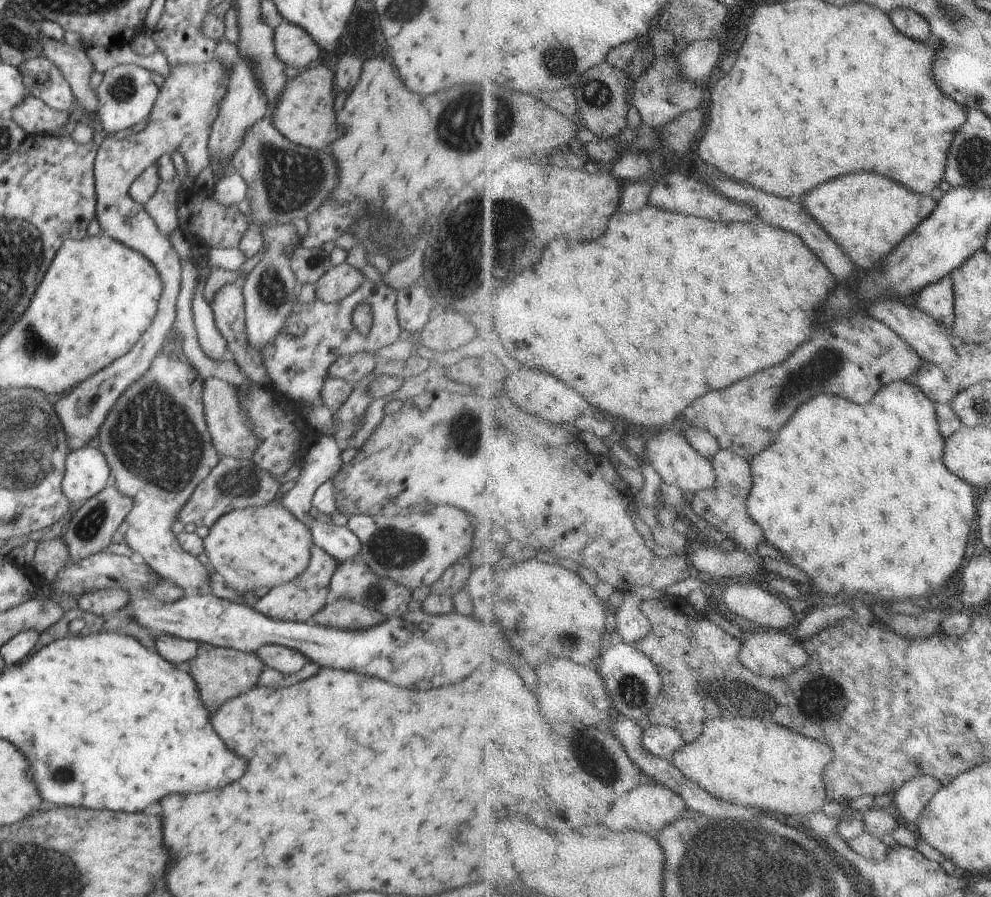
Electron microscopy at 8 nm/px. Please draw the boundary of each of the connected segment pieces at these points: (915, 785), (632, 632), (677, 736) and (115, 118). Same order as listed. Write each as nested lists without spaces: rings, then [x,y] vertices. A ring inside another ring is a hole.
[[[920,774],[895,794],[893,809],[908,826],[915,828],[928,802],[944,784],[934,776]]]
[[[633,591],[624,593],[625,603],[616,610],[616,627],[624,642],[635,645],[654,630],[651,618],[642,612],[644,598]]]
[[[651,725],[644,733],[644,746],[660,758],[673,761],[674,756],[687,745],[687,740],[676,728],[668,725]]]
[[[120,65],[103,73],[103,79],[96,88],[98,96],[98,116],[103,130],[114,135],[144,121],[157,102],[158,86],[150,77],[147,68],[138,65]]]

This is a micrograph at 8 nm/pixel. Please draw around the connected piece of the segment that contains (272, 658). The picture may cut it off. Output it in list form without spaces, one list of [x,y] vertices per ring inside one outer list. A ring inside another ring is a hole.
[[[282,645],[261,646],[255,654],[266,667],[284,674],[297,673],[308,664],[308,658],[302,652]]]

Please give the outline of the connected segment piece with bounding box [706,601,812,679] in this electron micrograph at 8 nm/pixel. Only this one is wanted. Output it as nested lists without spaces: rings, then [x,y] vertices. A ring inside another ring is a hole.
[[[712,601],[706,607],[707,617],[722,626],[726,632],[738,639],[744,640],[744,648],[740,652],[740,662],[743,662],[749,669],[752,669],[758,675],[764,675],[775,678],[784,678],[802,670],[812,662],[812,654],[806,650],[806,644],[795,633],[795,631],[782,631],[779,629],[750,631],[749,629],[742,629],[737,624],[730,624],[726,616],[723,617],[721,613],[712,608]]]

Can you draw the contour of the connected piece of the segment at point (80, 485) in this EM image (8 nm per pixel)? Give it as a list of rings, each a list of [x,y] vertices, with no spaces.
[[[91,443],[80,450],[69,450],[66,455],[61,488],[75,507],[88,502],[112,481],[110,467],[98,448],[97,443]]]

